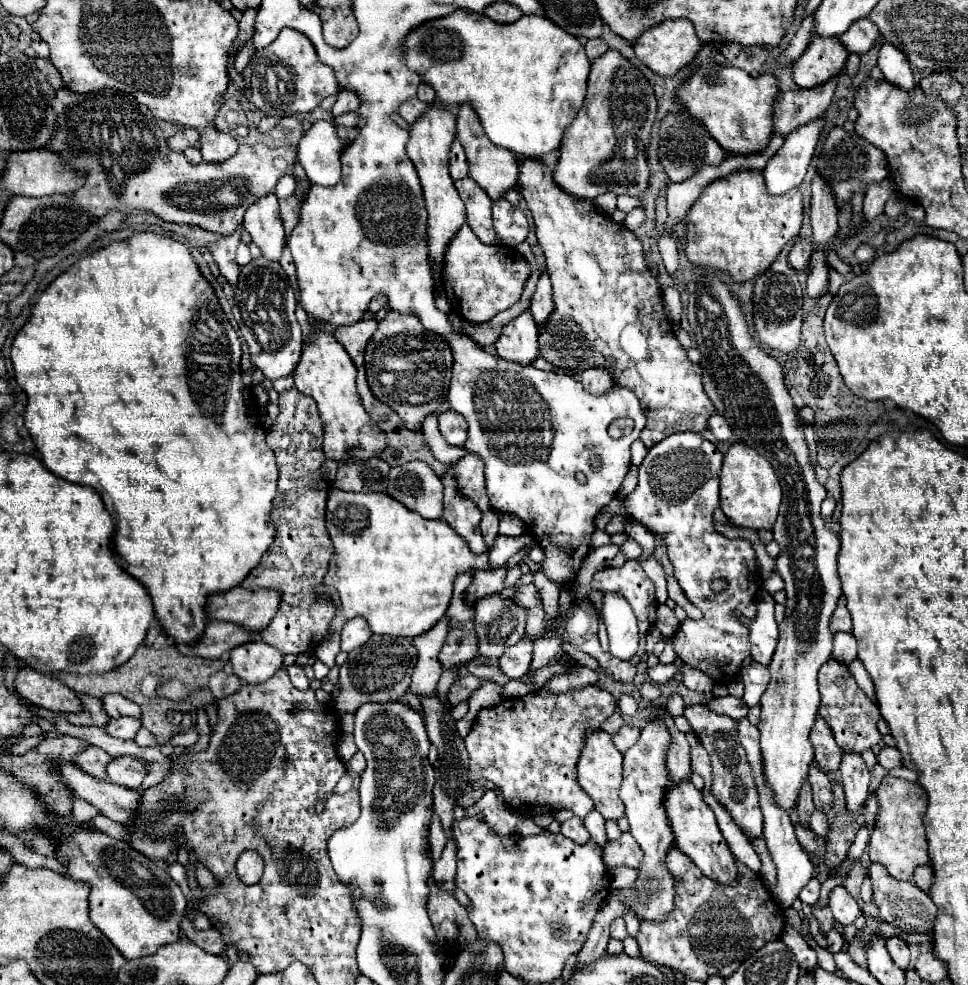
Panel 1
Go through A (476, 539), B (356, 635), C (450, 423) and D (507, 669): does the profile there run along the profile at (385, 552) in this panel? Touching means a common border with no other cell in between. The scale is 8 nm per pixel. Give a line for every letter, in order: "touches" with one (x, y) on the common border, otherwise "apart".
A: touches (460, 536)
B: touches (363, 619)
C: apart
D: apart

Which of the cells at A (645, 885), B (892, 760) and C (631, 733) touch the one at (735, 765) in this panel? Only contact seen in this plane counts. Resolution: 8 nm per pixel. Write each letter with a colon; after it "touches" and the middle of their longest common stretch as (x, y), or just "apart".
A: apart
B: apart
C: apart

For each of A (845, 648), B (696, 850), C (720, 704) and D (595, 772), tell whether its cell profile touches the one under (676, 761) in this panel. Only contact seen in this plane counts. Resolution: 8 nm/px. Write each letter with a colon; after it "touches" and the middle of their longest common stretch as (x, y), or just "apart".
A: apart
B: touches (681, 782)
C: apart
D: apart

